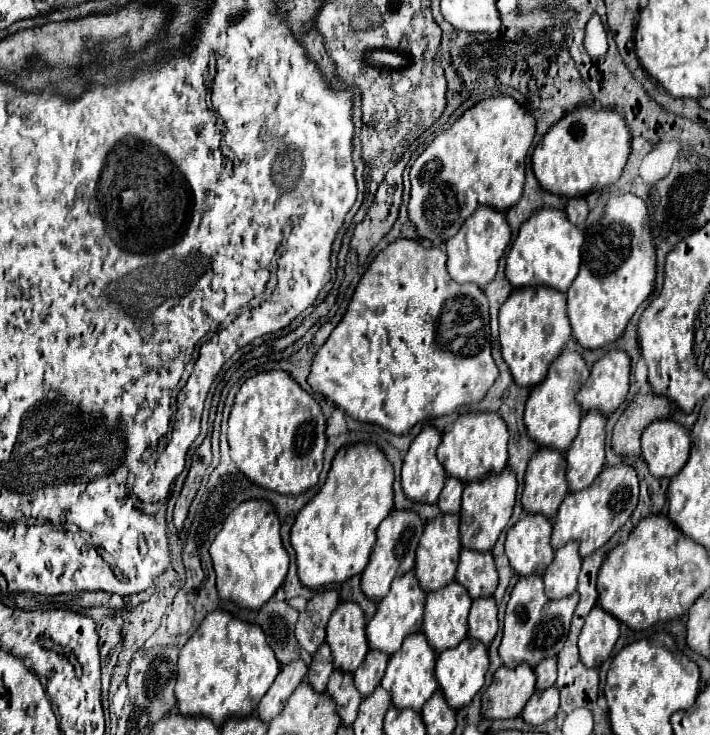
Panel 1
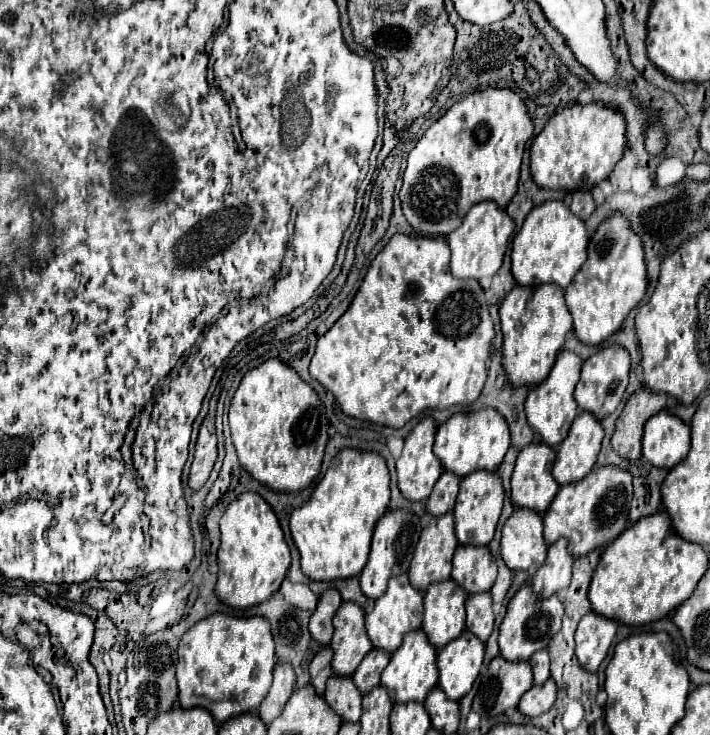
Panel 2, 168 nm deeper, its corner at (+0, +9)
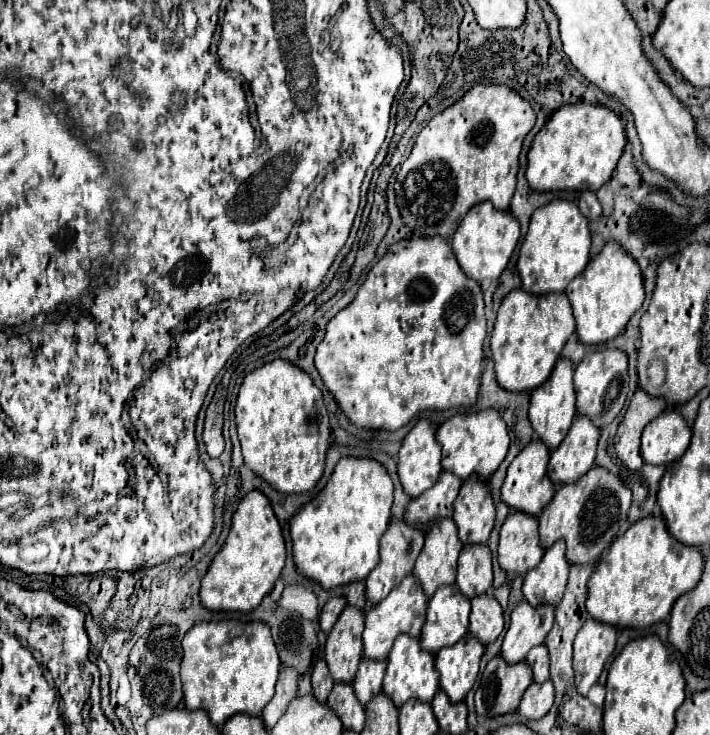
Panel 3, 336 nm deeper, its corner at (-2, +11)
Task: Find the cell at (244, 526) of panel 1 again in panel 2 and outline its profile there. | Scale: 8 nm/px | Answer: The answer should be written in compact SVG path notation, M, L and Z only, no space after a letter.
M243 492L227 506L219 526L221 544L217 552L219 576L215 594L233 608L249 608L265 602L265 598L279 590L291 564L289 546L271 506L259 494Z

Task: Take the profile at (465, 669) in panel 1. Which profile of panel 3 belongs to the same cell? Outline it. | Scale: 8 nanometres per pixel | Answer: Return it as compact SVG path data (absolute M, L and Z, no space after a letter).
M467 634L457 644L443 648L435 656L439 686L451 698L451 702L463 702L467 692L473 688L483 652L483 644L479 644L477 638Z

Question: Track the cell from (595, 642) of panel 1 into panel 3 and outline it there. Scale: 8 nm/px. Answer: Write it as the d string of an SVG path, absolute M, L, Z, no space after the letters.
M587 620L579 630L573 644L573 670L575 688L581 696L587 696L589 688L599 680L607 658L613 654L617 642L617 628Z

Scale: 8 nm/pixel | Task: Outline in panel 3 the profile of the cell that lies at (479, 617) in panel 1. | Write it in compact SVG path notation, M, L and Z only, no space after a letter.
M491 594L475 596L471 600L471 616L469 616L469 634L479 638L483 646L497 640L501 634L505 622L503 622L503 610L499 602Z

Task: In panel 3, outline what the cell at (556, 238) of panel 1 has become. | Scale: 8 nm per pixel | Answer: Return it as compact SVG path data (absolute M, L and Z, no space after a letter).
M553 200L533 212L517 262L523 290L531 294L563 292L567 284L583 272L589 262L591 246L591 232L587 224L589 220L579 212L577 204L569 200Z

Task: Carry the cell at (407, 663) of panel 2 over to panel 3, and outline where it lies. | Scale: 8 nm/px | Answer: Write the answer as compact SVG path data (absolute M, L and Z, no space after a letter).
M399 634L387 658L387 672L383 680L383 694L393 700L397 708L401 708L409 698L417 698L423 702L431 702L435 692L439 690L439 672L433 664L433 654L423 650L419 638L411 638L407 634Z

